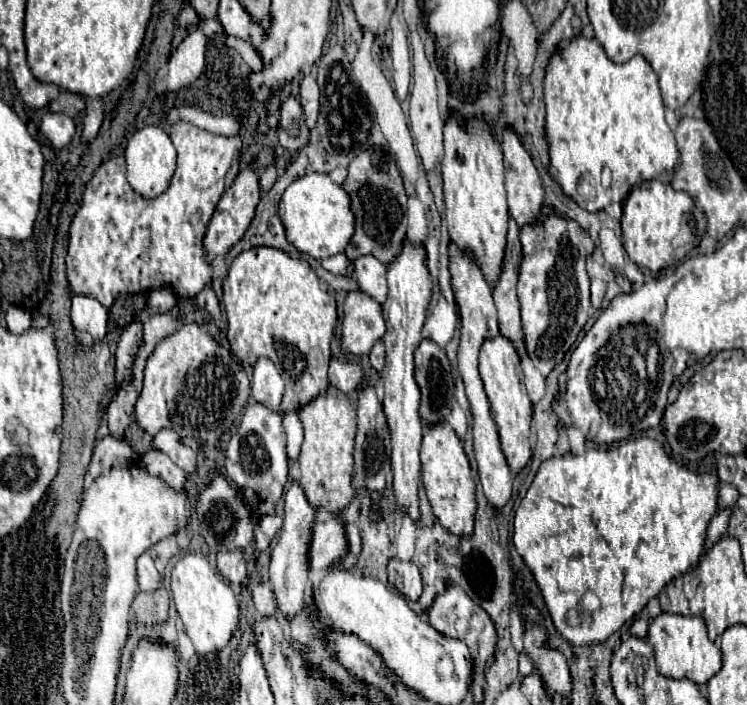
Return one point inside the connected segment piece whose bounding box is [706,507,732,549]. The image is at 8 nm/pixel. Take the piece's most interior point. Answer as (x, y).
(718, 525)

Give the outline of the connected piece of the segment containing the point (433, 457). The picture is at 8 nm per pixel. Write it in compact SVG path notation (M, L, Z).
M448 423L436 425L436 429L428 429L424 433L420 461L422 461L422 481L426 487L426 495L440 525L444 525L444 529L456 537L472 537L474 517L478 509L476 483L472 479L470 463L464 453L462 441L456 437L454 429Z

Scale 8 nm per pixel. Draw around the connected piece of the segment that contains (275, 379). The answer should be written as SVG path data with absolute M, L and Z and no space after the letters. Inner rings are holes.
M260 359L254 365L254 377L252 377L252 397L266 405L272 413L284 415L282 413L282 397L284 397L284 381L272 361Z

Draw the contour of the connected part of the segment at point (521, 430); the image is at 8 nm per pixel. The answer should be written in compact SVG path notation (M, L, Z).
M498 335L496 339L486 341L482 345L482 349L480 349L480 377L484 381L484 389L486 389L490 407L492 407L494 421L498 425L498 435L500 435L500 443L502 443L502 451L506 455L508 467L514 475L518 475L532 457L532 449L530 449L532 403L526 393L524 373L522 373L516 349L502 335Z

